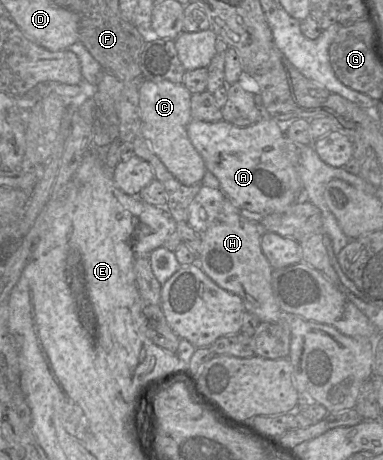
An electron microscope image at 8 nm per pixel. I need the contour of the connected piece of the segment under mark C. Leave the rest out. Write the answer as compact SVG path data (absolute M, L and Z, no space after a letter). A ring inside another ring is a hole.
M147 79L139 83L142 134L166 169L185 186L201 185L207 172L202 157L192 145L187 133L187 126L192 120L191 96L182 83Z

